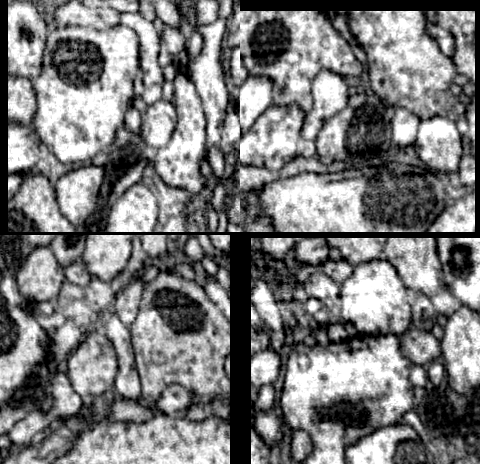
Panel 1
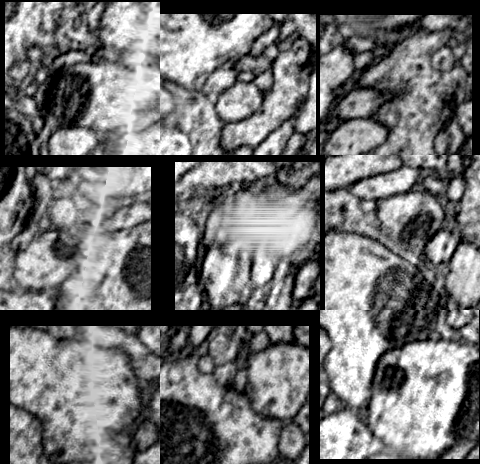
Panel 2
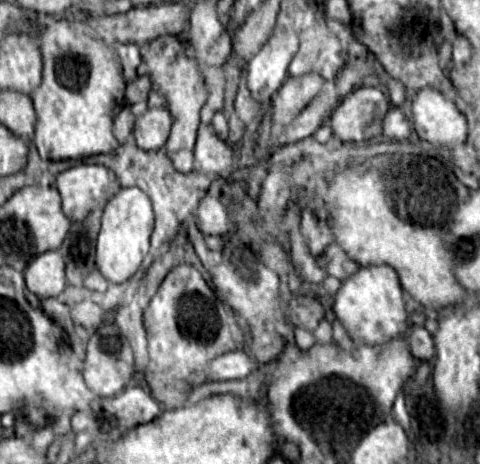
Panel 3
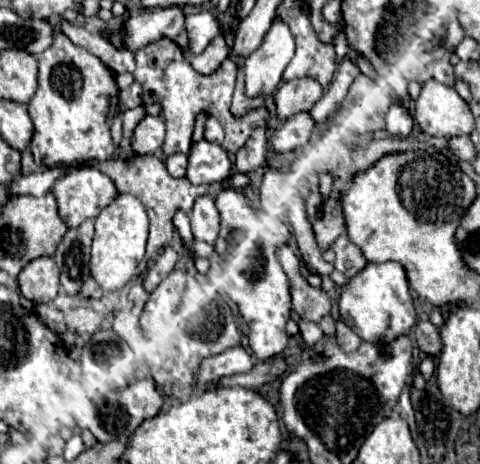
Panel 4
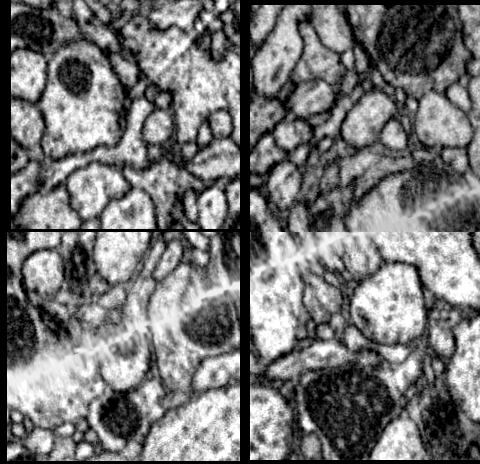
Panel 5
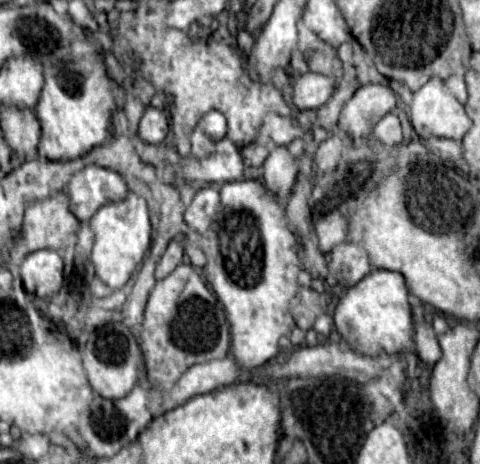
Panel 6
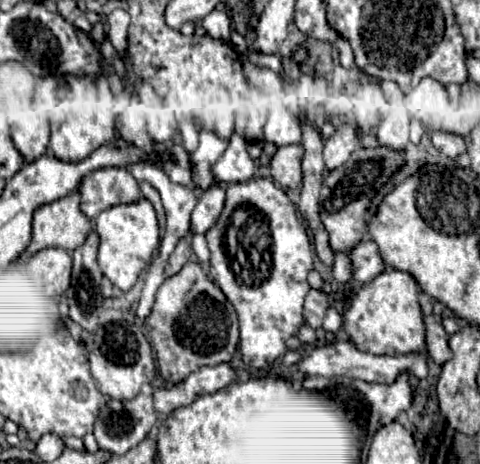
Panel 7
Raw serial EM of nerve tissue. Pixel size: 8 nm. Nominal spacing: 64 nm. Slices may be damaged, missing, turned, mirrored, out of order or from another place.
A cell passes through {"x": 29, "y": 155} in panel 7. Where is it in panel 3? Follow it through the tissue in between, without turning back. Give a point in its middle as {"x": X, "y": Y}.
{"x": 14, "y": 110}

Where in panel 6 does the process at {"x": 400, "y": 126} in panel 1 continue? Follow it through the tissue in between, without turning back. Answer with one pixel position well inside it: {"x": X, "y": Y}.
{"x": 388, "y": 130}

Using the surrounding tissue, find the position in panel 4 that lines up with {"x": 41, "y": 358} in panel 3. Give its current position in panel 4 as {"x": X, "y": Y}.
{"x": 36, "y": 364}

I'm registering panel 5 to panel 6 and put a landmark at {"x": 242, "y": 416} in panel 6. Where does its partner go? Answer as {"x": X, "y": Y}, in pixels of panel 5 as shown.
{"x": 258, "y": 410}

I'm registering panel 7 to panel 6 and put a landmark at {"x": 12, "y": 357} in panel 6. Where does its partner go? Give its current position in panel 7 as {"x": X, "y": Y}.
{"x": 21, "y": 356}

